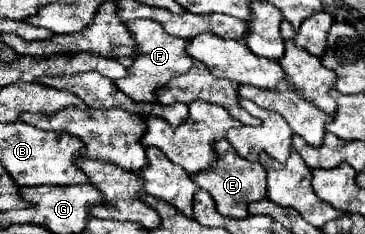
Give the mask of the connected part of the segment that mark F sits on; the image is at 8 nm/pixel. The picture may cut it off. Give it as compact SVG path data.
M134 19L126 23L128 31L132 33L134 41L136 41L136 57L134 63L128 69L128 77L126 79L114 79L114 85L128 95L130 99L136 101L156 101L154 91L162 85L166 85L174 75L184 75L190 65L192 65L192 57L186 55L186 39L168 35L160 23L154 23L152 19Z

